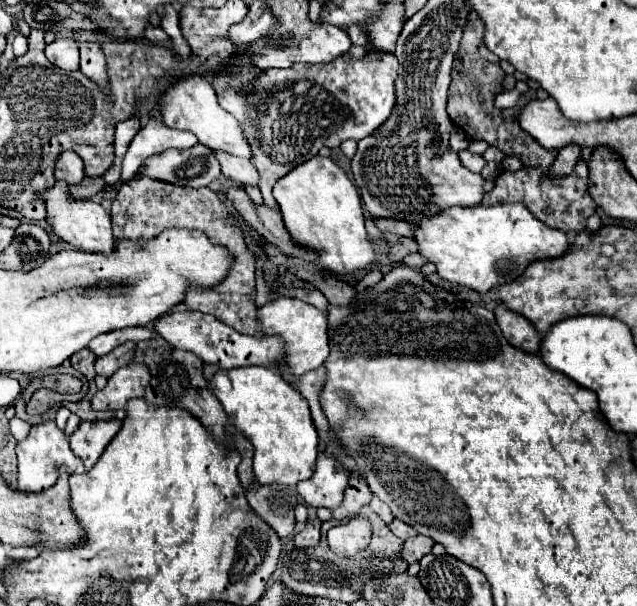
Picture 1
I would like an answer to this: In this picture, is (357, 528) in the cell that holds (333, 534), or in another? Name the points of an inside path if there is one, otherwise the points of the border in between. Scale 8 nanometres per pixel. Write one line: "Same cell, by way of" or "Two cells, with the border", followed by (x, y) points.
Same cell, by way of (345, 531)

